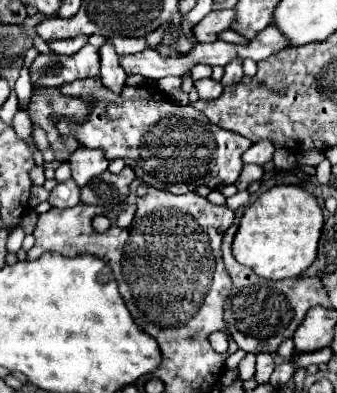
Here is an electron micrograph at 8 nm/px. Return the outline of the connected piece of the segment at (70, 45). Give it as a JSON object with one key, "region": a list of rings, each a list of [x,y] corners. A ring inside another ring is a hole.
{"region":[[[76,36],[76,38],[72,38],[72,40],[56,40],[56,42],[48,44],[48,46],[50,46],[50,50],[56,52],[56,54],[68,54],[68,56],[70,56],[70,54],[76,54],[86,42],[88,42],[88,38]]]}

